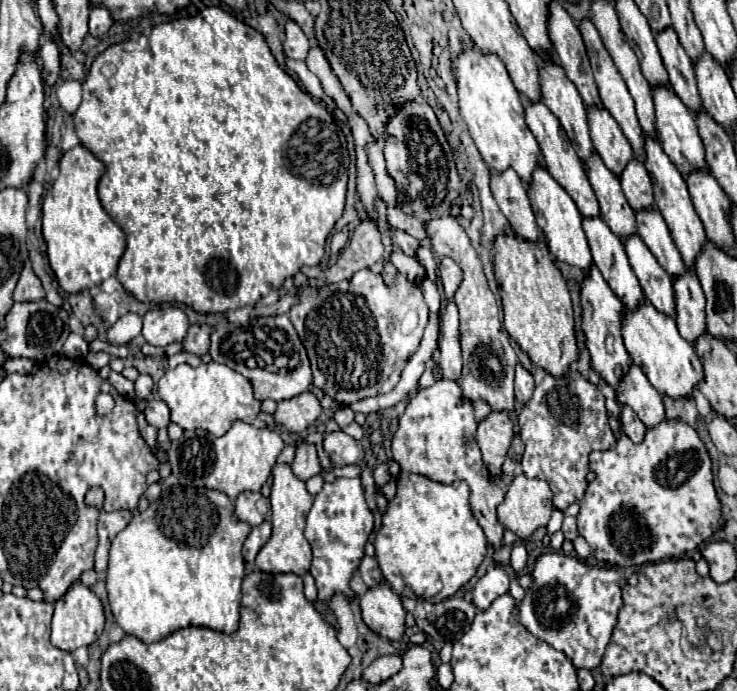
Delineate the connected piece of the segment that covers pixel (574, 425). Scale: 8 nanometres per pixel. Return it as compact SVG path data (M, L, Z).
M570 370L562 378L554 378L552 374L546 374L542 382L534 388L534 396L524 404L524 412L520 412L518 416L518 424L520 424L520 436L526 444L526 450L522 456L522 472L528 478L544 478L550 484L550 490L554 494L552 506L558 510L564 510L572 502L582 500L588 486L586 482L588 452L612 448L612 444L616 442L614 432L608 426L602 392L590 380L586 380L578 370Z

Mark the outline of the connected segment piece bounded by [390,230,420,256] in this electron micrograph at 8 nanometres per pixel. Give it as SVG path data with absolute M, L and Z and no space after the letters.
M390 230L390 236L392 236L392 240L394 240L406 254L410 254L410 256L416 254L416 248L420 246L420 240L416 240L416 238L412 238L410 234L400 232L400 230Z

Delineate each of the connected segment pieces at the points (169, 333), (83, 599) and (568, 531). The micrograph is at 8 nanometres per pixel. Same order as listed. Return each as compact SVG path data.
M176 306L150 310L144 314L142 336L152 346L168 346L172 342L182 342L188 332L188 316Z
M76 582L68 592L56 600L54 618L52 618L52 644L60 650L74 652L80 646L90 646L100 638L104 630L104 610L100 598L82 582Z
M564 516L564 522L562 522L562 532L568 540L574 540L578 536L578 530L576 530L576 518L574 516Z

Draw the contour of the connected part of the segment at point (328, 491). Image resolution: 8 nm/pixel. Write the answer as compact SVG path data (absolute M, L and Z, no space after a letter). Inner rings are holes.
M338 478L332 484L324 484L322 492L314 498L304 530L314 554L310 572L316 580L320 600L328 602L336 592L344 594L348 600L354 598L354 592L350 590L350 576L358 570L358 564L364 558L364 544L372 532L372 526L374 518L364 500L360 478Z

